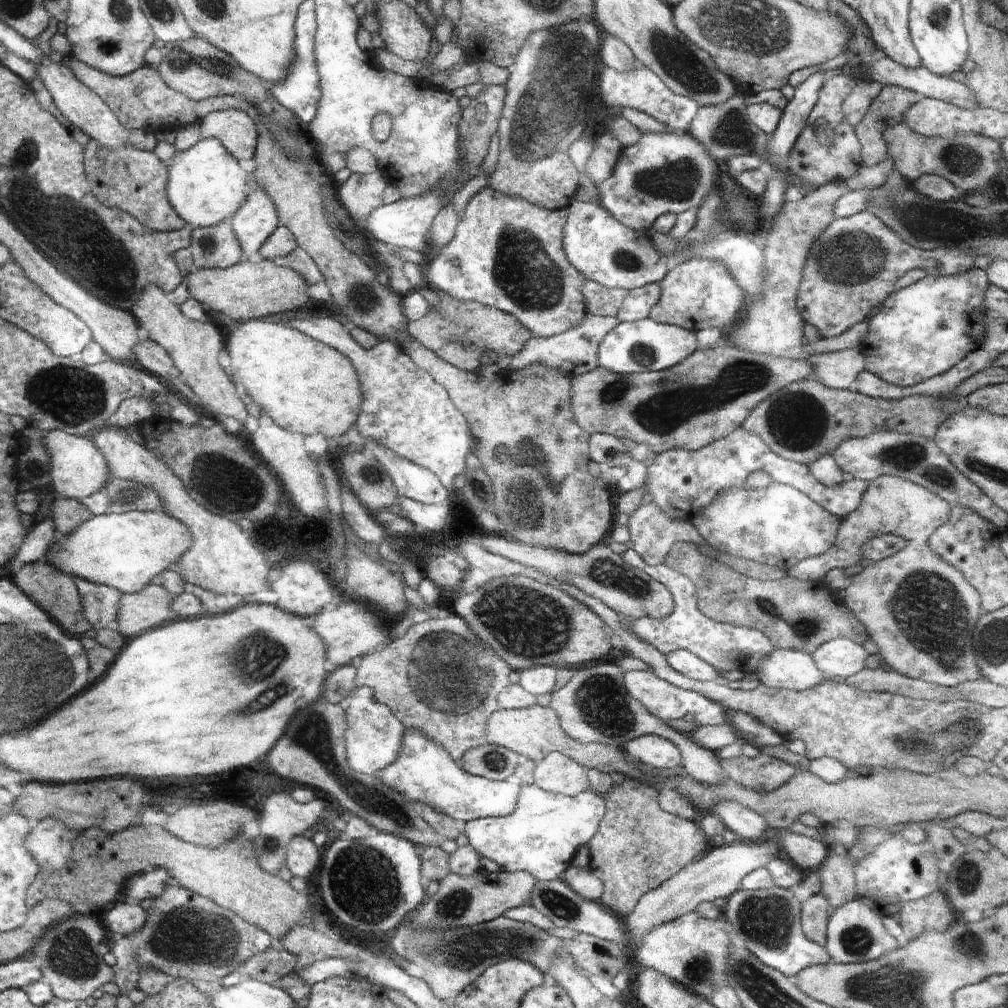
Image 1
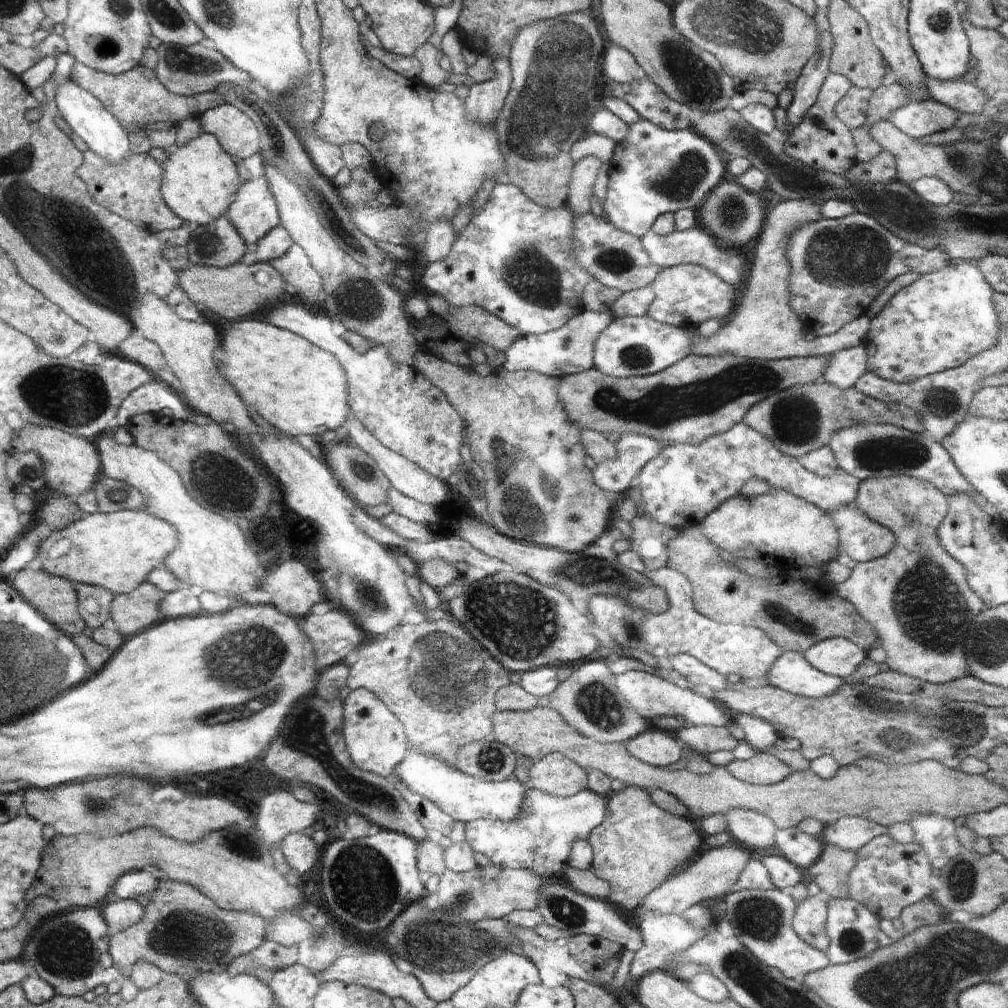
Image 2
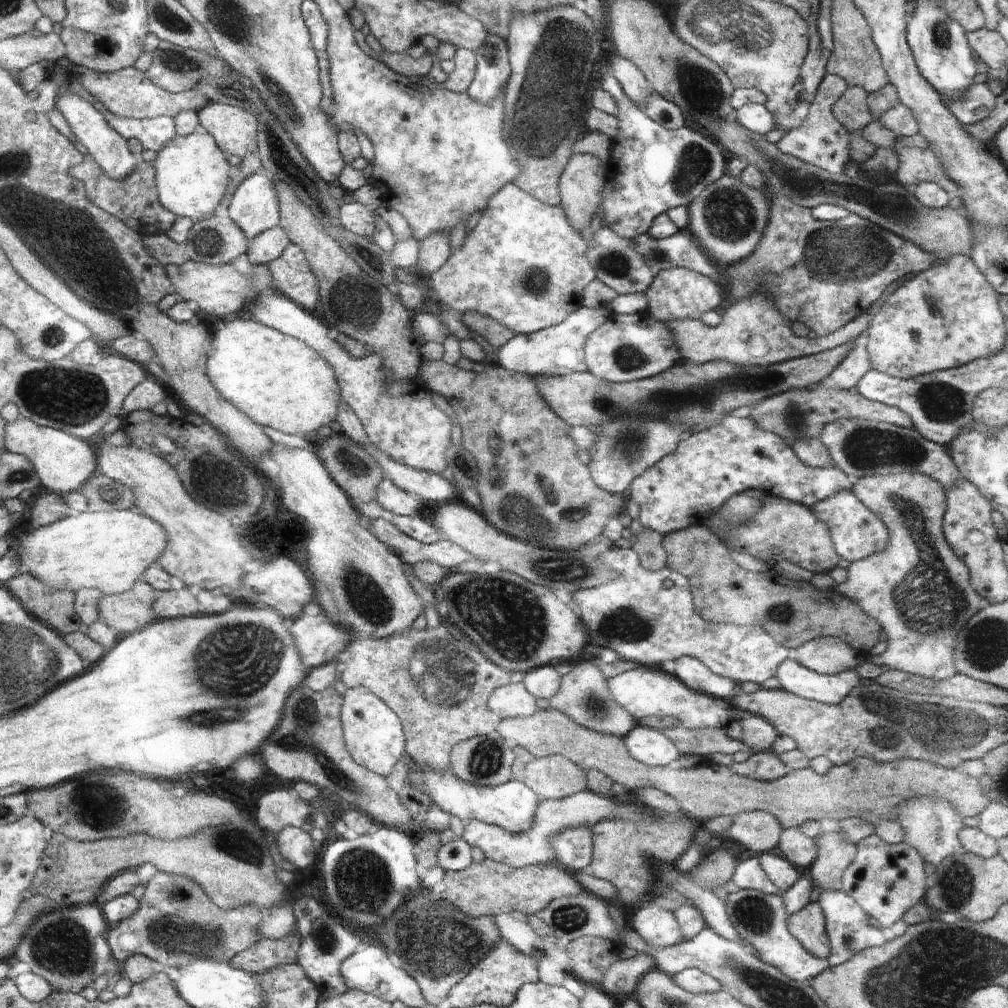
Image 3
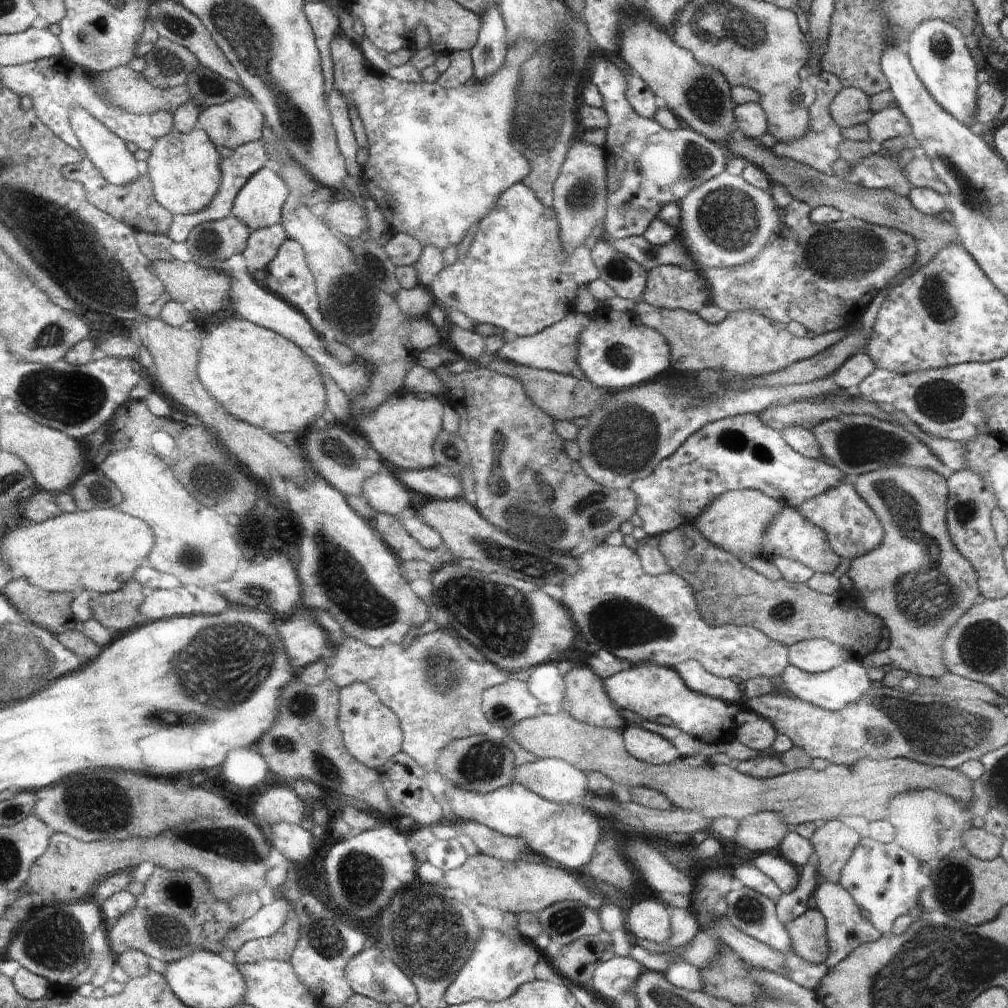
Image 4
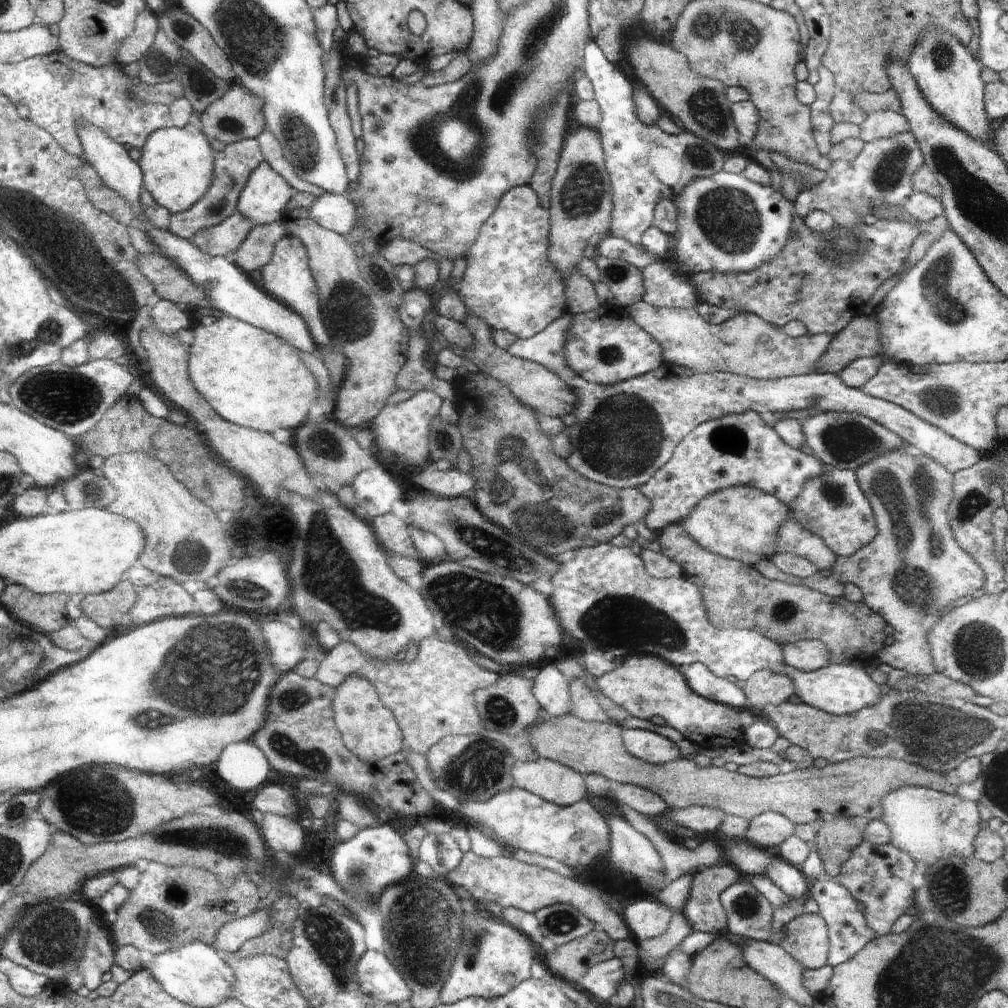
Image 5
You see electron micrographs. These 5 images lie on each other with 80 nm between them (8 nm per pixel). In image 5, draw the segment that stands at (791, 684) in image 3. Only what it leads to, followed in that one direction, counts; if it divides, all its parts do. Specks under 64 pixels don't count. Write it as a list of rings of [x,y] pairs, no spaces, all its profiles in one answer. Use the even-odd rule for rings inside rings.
[[[830,664],[815,671],[792,670],[790,680],[794,684],[796,696],[807,705],[835,715],[847,715],[861,708],[877,703],[880,688],[870,678],[868,670],[860,664]]]

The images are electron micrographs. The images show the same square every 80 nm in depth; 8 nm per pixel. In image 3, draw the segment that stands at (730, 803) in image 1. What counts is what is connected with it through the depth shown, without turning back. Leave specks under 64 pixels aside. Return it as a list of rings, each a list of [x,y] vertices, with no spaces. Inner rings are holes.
[[[746,811],[731,819],[733,821],[726,834],[744,848],[758,852],[757,856],[778,846],[783,829],[773,814],[766,811]]]

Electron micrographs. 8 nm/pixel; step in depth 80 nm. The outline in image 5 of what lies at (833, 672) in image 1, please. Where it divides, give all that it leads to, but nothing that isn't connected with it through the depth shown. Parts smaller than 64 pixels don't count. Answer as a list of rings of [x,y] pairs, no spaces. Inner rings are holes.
[[[806,639],[798,644],[790,642],[784,646],[784,662],[790,668],[815,671],[831,664],[831,652],[821,640]]]

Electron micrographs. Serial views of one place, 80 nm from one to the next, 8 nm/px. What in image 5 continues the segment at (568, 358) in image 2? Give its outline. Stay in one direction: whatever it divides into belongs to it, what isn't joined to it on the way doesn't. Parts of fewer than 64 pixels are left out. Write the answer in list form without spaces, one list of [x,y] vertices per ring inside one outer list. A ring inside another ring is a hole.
[[[566,312],[533,337],[517,338],[508,347],[508,352],[511,352],[513,357],[538,363],[547,370],[556,373],[562,380],[567,381],[579,396],[579,404],[572,412],[576,416],[577,422],[569,427],[566,432],[571,437],[573,448],[572,454],[566,460],[582,476],[600,484],[629,489],[647,483],[656,474],[656,471],[660,470],[670,460],[676,445],[680,444],[682,439],[689,432],[692,432],[696,426],[706,423],[710,419],[748,411],[757,412],[766,418],[768,414],[787,413],[788,411],[802,409],[811,410],[813,414],[836,411],[837,413],[847,412],[864,415],[889,428],[889,431],[895,432],[901,439],[906,440],[915,451],[934,459],[951,473],[972,466],[983,456],[981,452],[971,449],[967,444],[956,440],[953,436],[938,427],[932,426],[929,422],[923,421],[909,410],[894,403],[871,397],[862,389],[847,387],[838,375],[832,373],[806,373],[805,375],[788,375],[779,379],[764,380],[722,371],[697,373],[689,368],[668,364],[665,360],[655,371],[647,372],[646,375],[641,377],[634,377],[613,385],[597,385],[588,382],[577,372],[574,372],[565,357],[566,337],[572,323],[573,315]]]

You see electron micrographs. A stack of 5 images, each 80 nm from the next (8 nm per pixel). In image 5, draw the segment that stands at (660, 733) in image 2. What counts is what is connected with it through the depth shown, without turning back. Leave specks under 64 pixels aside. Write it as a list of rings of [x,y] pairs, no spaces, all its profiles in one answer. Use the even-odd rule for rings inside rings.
[[[623,729],[623,743],[632,756],[663,765],[682,757],[679,745],[668,737],[644,729]]]

